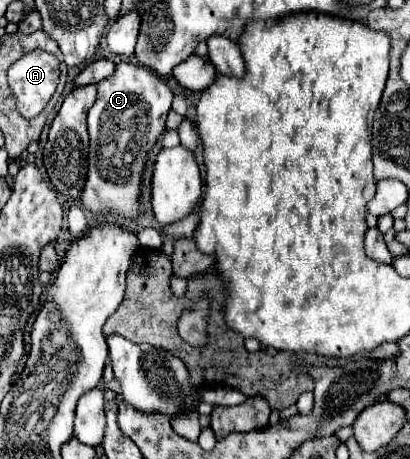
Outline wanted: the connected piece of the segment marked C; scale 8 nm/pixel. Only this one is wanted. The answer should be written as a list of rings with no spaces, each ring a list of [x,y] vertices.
[[[118,62],[116,72],[98,82],[98,100],[88,112],[88,178],[80,194],[84,208],[94,214],[118,214],[126,220],[138,218],[144,162],[156,140],[166,130],[166,114],[172,106],[172,98],[174,94],[164,80],[144,66],[130,62]]]

